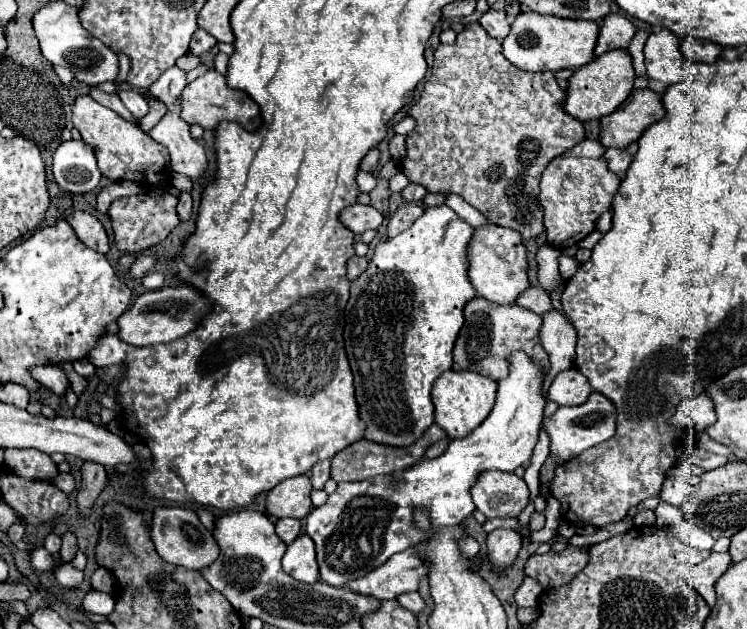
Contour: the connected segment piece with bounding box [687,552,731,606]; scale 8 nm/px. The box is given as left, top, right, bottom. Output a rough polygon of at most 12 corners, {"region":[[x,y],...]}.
{"region":[[711,552],[687,582],[715,606],[713,584],[731,564],[729,552]]}

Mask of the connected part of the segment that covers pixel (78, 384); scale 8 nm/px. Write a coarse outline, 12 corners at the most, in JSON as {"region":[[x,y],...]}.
{"region":[[72,363],[59,364],[79,397],[87,388],[86,378],[78,375]]}

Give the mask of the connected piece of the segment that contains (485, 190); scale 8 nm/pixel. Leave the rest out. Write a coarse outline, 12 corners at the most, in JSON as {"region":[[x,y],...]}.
{"region":[[479,22],[439,44],[401,172],[537,238],[585,138]]}

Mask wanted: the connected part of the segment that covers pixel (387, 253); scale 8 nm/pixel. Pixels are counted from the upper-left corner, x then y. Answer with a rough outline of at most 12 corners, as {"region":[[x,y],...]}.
{"region":[[425,208],[351,282],[365,440],[433,424],[475,228]]}

